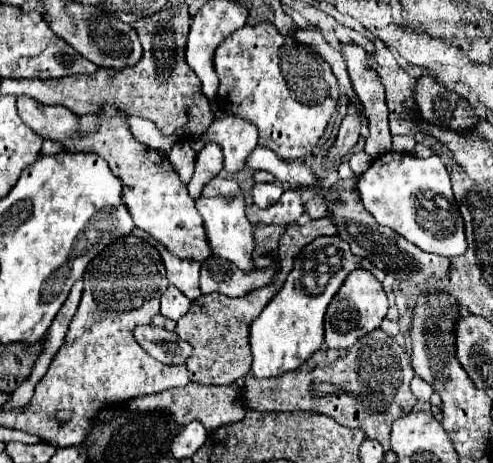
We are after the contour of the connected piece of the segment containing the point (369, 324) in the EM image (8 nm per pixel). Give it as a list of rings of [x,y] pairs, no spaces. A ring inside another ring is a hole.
[[[365,269],[351,271],[325,313],[325,345],[329,349],[347,349],[349,345],[353,345],[353,341],[377,329],[383,317],[387,315],[387,309],[389,309],[389,303],[381,283]]]

